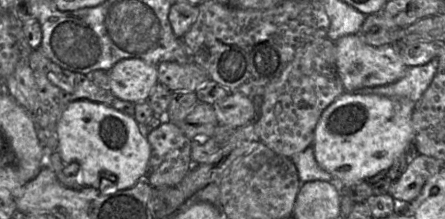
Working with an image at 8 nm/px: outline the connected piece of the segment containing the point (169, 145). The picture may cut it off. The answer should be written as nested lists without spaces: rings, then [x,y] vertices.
[[[166,118],[146,138],[151,154],[144,180],[152,188],[175,187],[192,168],[191,140]]]

